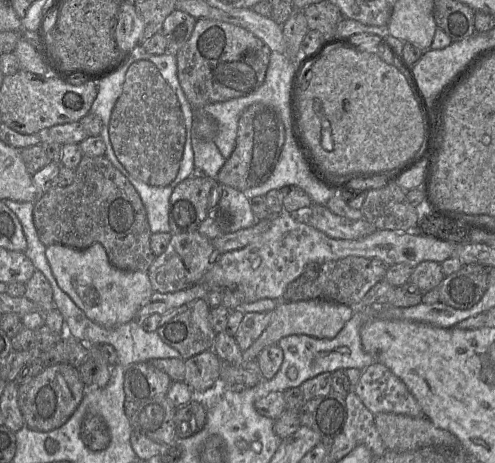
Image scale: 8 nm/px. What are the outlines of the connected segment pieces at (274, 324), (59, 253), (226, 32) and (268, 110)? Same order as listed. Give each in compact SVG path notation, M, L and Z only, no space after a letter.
M313 299L305 301L283 301L273 311L273 319L261 336L242 353L243 362L256 360L260 352L271 345L276 345L280 339L290 335L308 335L314 338L335 338L345 324L352 318L355 307L339 304L330 300Z
M93 243L83 250L55 244L46 247L45 255L62 291L72 299L89 319L106 328L114 328L137 319L138 310L154 293L147 272L117 269L109 262L102 244Z
M197 19L190 38L176 55L178 80L193 109L203 109L208 104L243 97L258 90L265 80L270 55L270 48L260 38L240 26L212 19Z
M263 103L250 105L239 118L235 148L216 177L218 184L240 192L262 185L273 173L284 142L285 128L277 111Z

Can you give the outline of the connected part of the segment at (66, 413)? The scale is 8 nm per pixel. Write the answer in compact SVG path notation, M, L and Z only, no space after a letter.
M69 363L46 367L30 381L18 387L18 405L28 428L48 432L59 428L72 416L84 396L86 385L78 369Z

